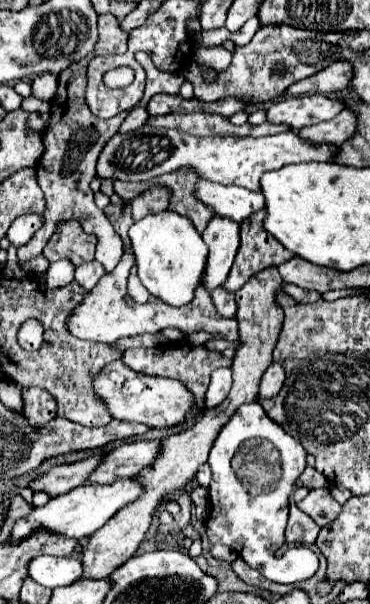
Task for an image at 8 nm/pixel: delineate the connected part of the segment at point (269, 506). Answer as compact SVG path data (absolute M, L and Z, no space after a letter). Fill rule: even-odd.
M254 401L245 404L243 409L238 409L238 413L235 413L220 428L220 432L212 444L208 464L212 468L210 514L206 520L208 540L212 544L218 542L218 544L230 546L250 568L258 570L268 580L292 584L292 582L286 582L286 578L278 576L282 570L276 568L278 558L274 558L274 554L286 542L284 530L286 530L286 520L288 520L288 498L294 490L296 478L306 468L306 452L304 452L302 444L296 438L288 436L276 422L268 420L262 406Z

